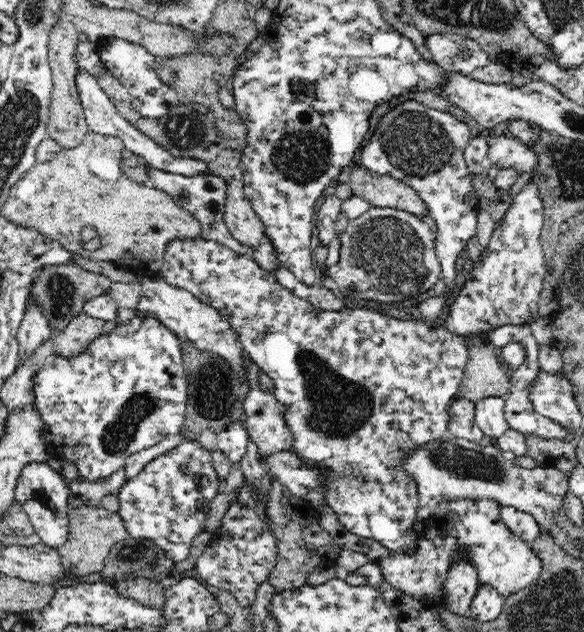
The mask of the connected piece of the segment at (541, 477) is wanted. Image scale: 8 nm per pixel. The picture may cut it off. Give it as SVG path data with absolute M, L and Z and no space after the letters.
M444 436L421 445L403 460L403 467L415 478L419 506L417 520L433 516L437 506L446 499L487 498L500 506L513 506L536 518L540 530L547 533L551 520L563 508L563 498L568 491L568 475L555 467L539 466L531 469L515 465L513 456L501 449L481 446L456 436Z

